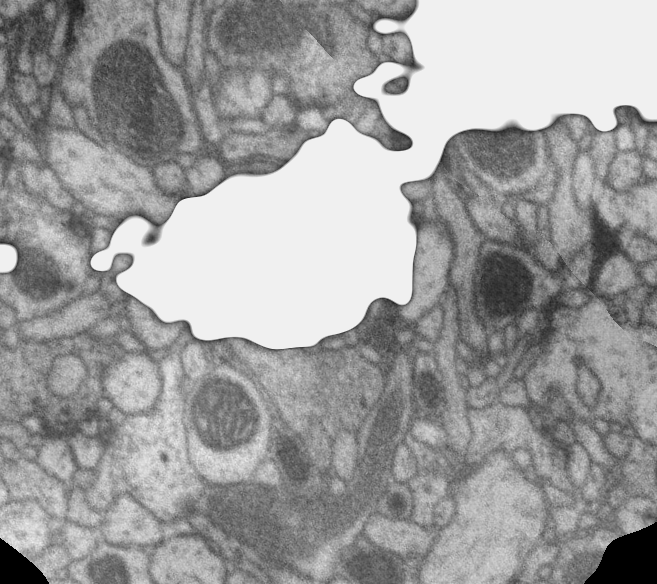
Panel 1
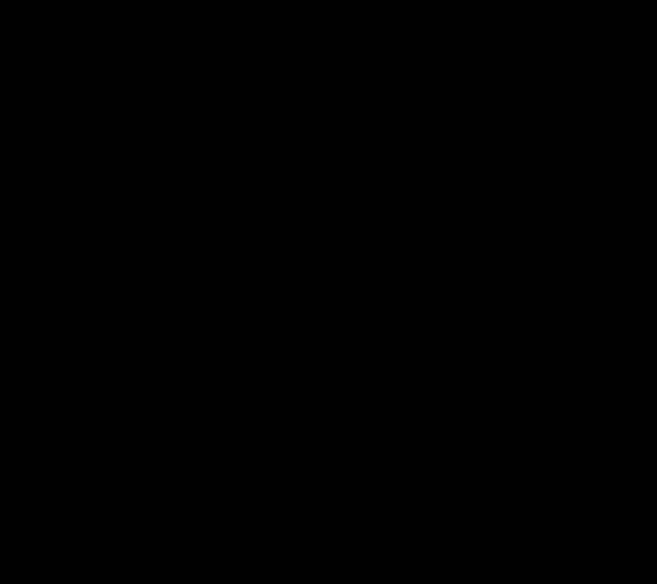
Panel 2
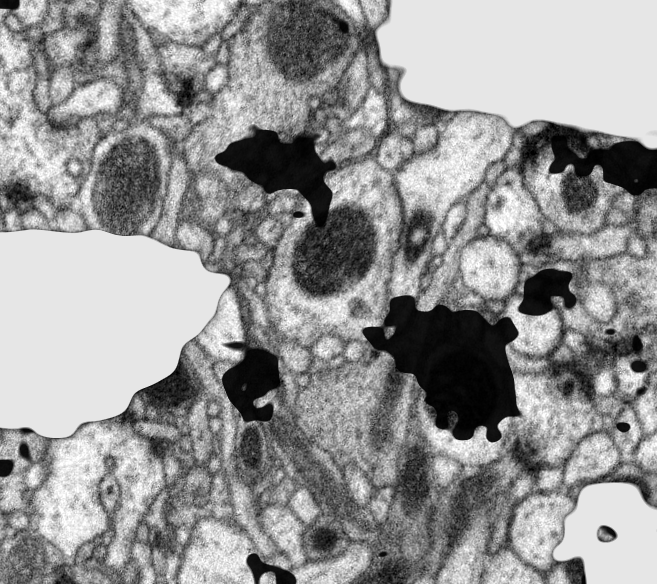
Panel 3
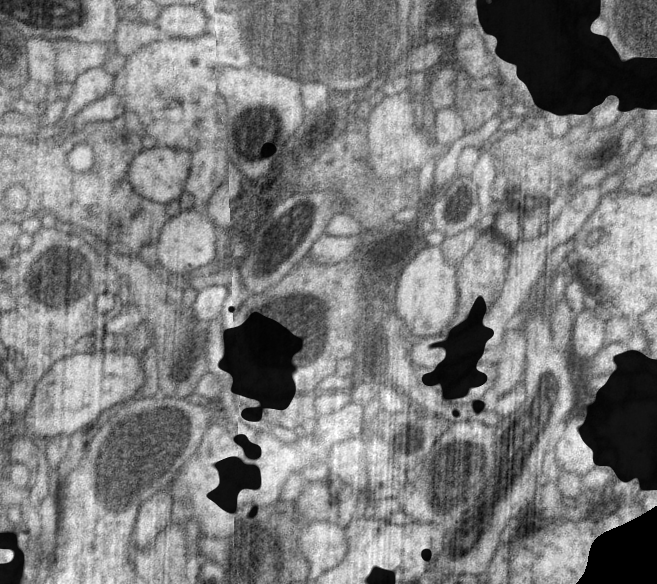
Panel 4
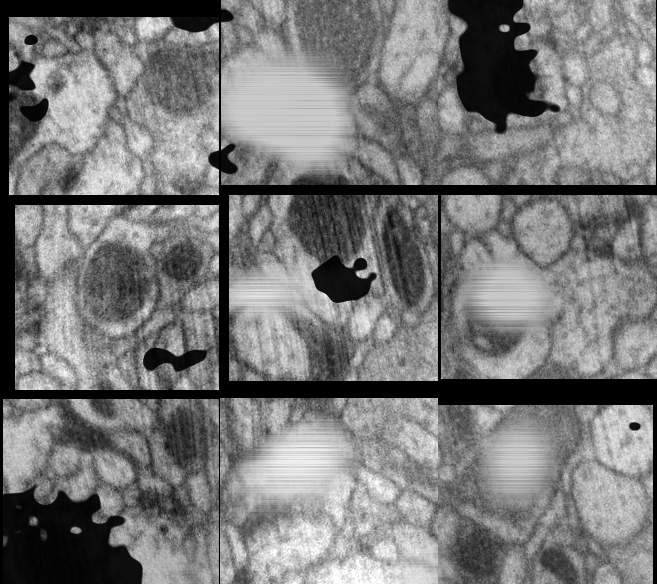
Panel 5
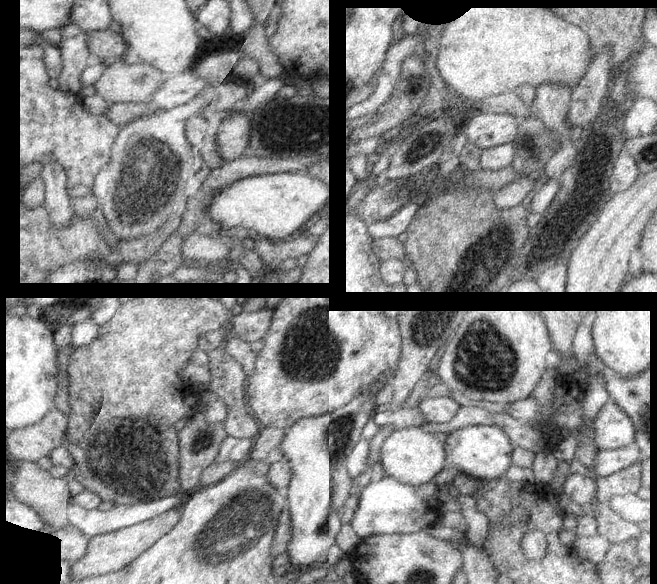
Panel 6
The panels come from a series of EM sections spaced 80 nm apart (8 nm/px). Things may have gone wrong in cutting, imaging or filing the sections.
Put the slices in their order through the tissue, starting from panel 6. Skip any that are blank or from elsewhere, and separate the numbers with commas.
6, 3, 1, 5, 4

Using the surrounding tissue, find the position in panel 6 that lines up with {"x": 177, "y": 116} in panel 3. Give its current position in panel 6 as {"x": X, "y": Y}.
{"x": 116, "y": 265}

